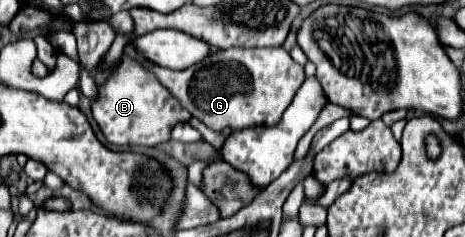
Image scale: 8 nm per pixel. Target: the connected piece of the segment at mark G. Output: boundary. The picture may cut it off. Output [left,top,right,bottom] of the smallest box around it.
[124,40,306,132]

